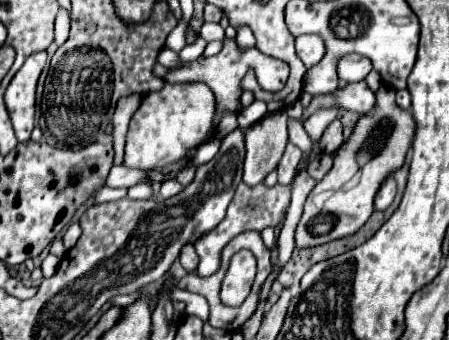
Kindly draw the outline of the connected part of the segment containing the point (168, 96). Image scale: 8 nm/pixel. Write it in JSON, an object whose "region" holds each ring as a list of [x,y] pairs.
{"region":[[[166,83],[158,93],[146,95],[132,115],[124,165],[156,169],[184,161],[196,147],[206,143],[208,133],[214,129],[214,115],[216,97],[206,83]]]}

